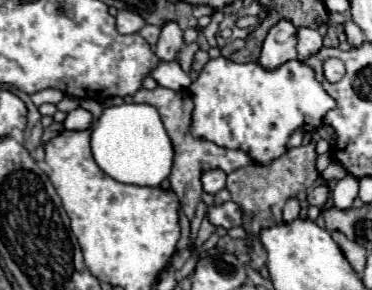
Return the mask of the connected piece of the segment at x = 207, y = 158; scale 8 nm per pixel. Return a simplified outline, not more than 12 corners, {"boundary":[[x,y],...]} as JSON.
{"boundary":[[139,90],[171,138],[169,176],[187,218],[201,200],[201,174],[251,164],[241,150],[191,136],[187,90]]}

